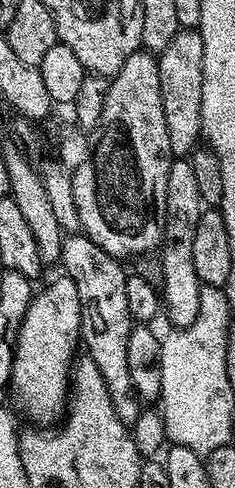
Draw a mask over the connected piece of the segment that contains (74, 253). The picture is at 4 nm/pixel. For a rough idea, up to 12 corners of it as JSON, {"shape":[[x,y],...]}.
{"shape":[[84,233],[62,238],[80,342],[119,421],[143,407],[127,369],[127,271]]}

